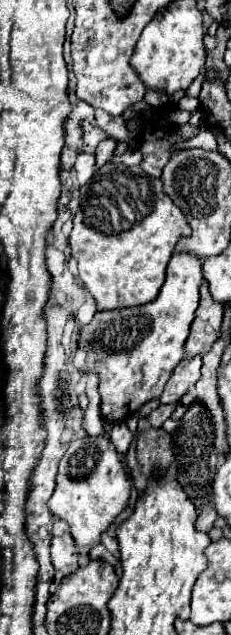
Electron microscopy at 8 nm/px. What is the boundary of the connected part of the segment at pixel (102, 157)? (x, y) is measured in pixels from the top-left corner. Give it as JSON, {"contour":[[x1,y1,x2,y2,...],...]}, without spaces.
{"contour":[[105,138,105,140,101,140,99,146,97,146,97,152,95,152,97,166,107,164,107,162,115,156,115,148,117,148,117,142,115,142,113,138]]}

